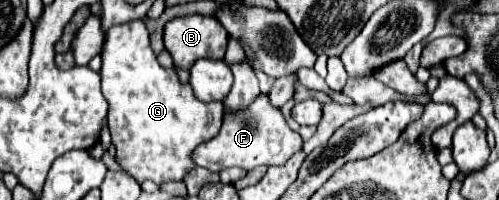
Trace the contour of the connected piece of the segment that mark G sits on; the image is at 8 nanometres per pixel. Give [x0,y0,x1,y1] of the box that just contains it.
[100,20,224,182]

